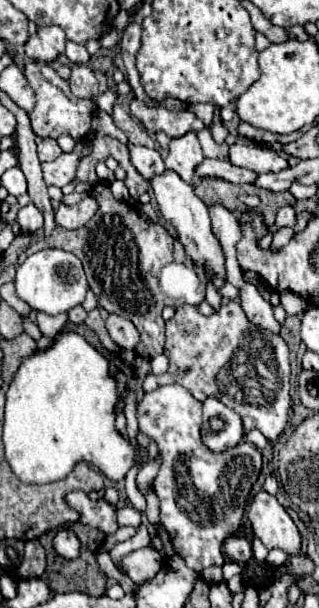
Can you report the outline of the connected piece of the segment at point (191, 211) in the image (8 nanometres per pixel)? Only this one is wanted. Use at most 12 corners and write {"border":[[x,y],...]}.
{"border":[[173,170],[151,178],[161,216],[187,256],[225,282],[207,206]]}

